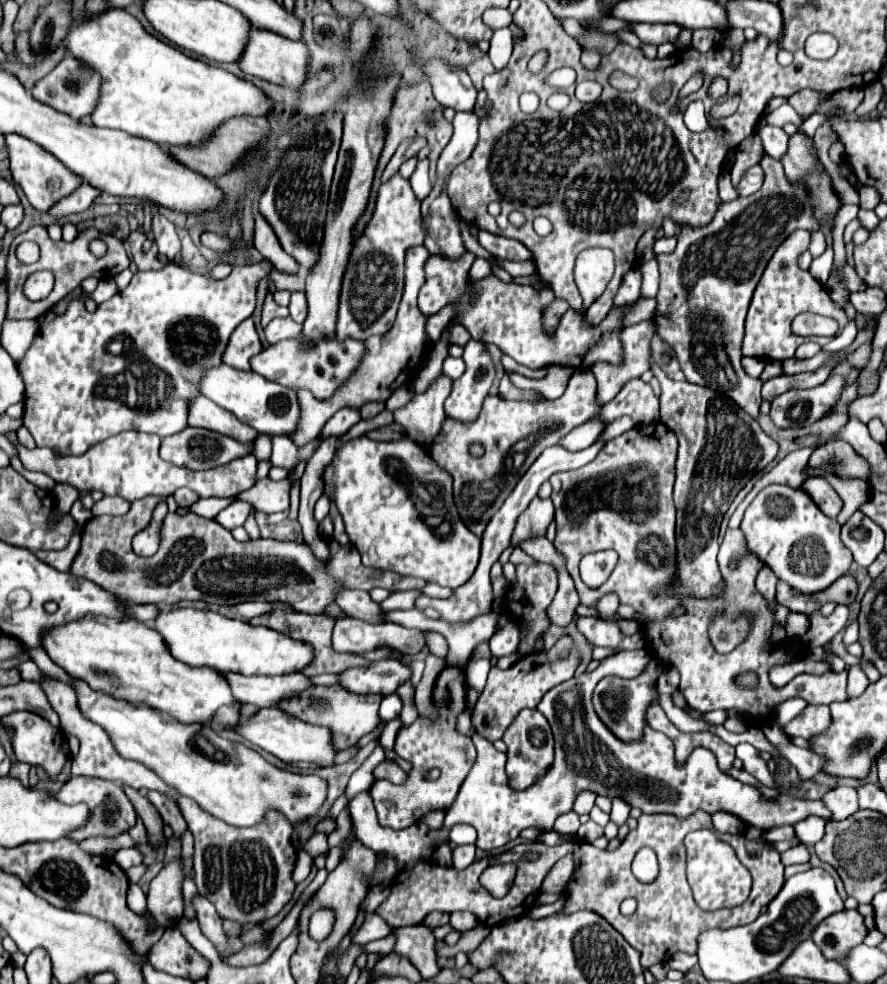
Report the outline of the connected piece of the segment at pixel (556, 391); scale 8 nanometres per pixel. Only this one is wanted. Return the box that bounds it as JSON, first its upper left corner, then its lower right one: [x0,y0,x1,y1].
[527,365,569,399]

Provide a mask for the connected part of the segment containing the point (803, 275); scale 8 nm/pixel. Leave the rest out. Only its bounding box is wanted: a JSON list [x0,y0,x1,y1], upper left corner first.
[741,229,849,361]

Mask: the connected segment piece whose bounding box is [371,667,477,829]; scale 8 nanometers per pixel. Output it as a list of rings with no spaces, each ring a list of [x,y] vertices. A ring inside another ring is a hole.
[[[447,667],[439,673],[435,689],[433,689],[433,703],[439,709],[439,719],[437,721],[417,719],[411,727],[403,729],[395,741],[395,753],[401,759],[407,759],[413,763],[409,779],[403,785],[393,785],[389,781],[377,781],[371,789],[371,797],[373,797],[375,809],[377,809],[377,819],[379,819],[381,827],[405,829],[413,823],[419,823],[427,811],[433,811],[433,809],[447,811],[453,805],[467,773],[471,771],[471,767],[475,763],[477,755],[475,755],[473,741],[455,731],[457,715],[465,709],[465,677],[459,667]],[[445,689],[449,693],[449,699],[447,699],[447,705],[443,711],[443,691]],[[433,767],[441,769],[441,775],[437,779],[427,777],[427,771]]]

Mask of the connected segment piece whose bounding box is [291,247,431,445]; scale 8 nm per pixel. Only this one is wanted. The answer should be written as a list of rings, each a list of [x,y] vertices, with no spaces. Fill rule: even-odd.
[[[413,247],[407,251],[407,263],[405,263],[405,293],[403,301],[399,305],[397,319],[393,327],[385,335],[373,335],[369,337],[367,349],[369,355],[363,359],[363,365],[359,365],[359,373],[355,377],[349,377],[347,385],[339,389],[339,393],[327,401],[315,401],[315,397],[307,391],[299,391],[299,401],[303,405],[303,425],[299,425],[299,433],[291,437],[297,445],[305,445],[311,439],[315,439],[321,431],[321,427],[327,423],[329,417],[333,417],[339,409],[351,407],[351,409],[361,409],[365,403],[371,401],[387,401],[399,387],[407,385],[411,381],[411,375],[417,371],[421,365],[427,349],[429,349],[429,337],[427,337],[427,315],[421,313],[417,305],[417,295],[419,289],[425,283],[425,263],[431,257],[431,253],[425,247]]]

